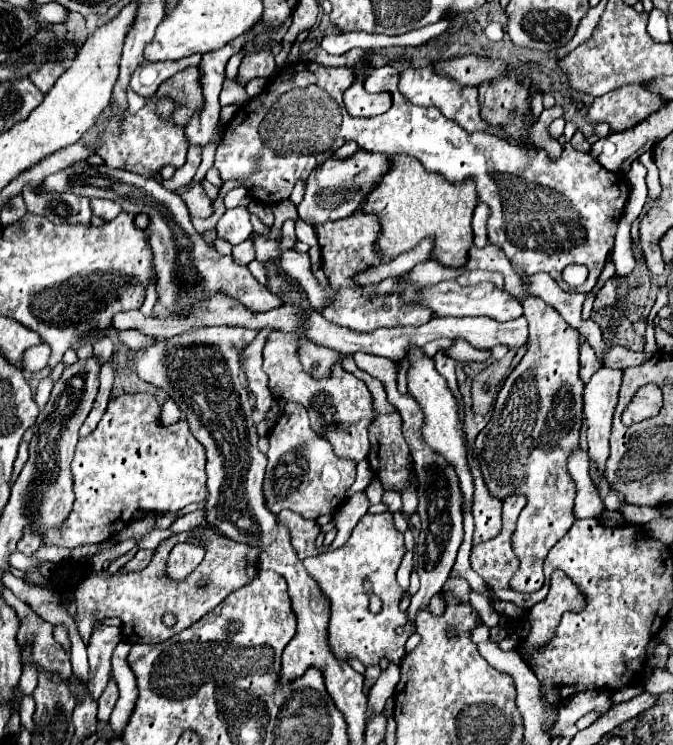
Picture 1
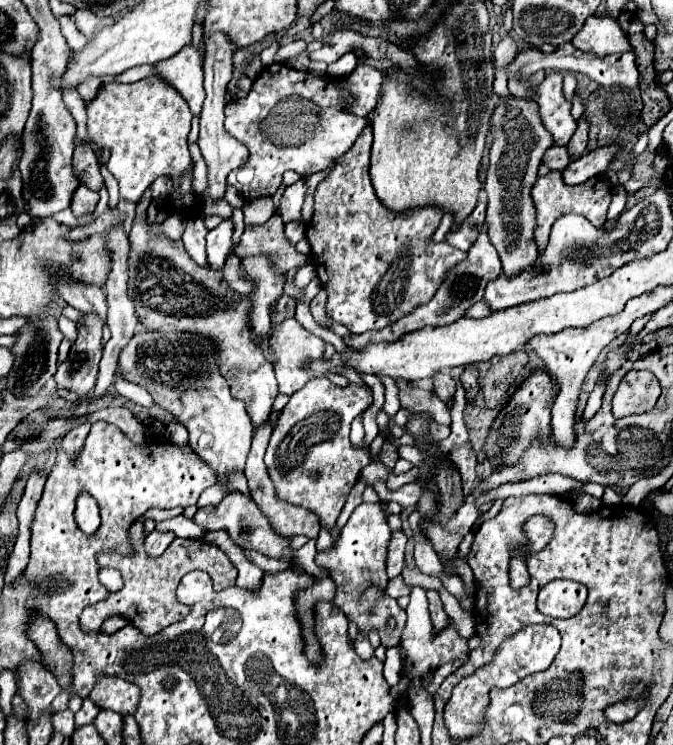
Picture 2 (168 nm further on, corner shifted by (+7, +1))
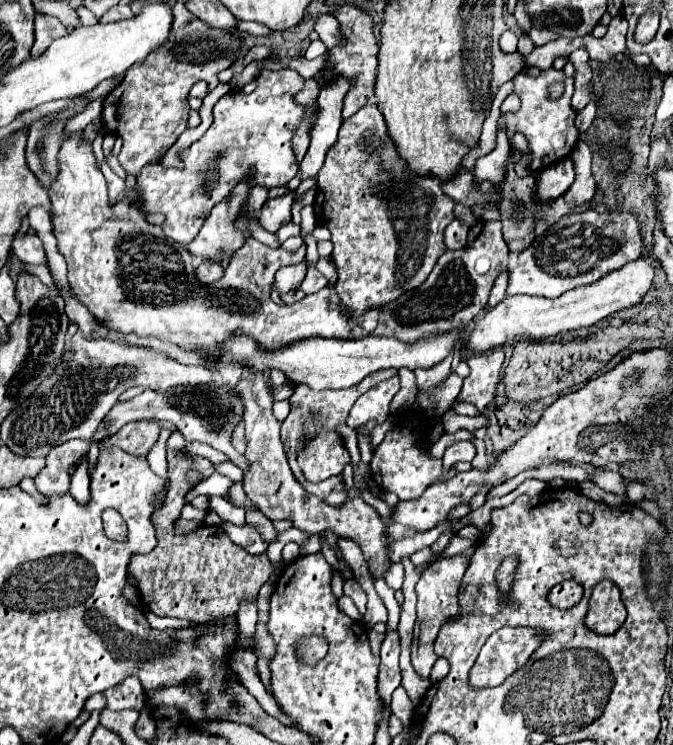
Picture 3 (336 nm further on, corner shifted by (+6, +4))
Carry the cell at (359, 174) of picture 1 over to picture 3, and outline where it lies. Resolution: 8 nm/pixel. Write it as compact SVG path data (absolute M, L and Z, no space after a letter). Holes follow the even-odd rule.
M286 193L276 199L268 199L260 213L260 225L270 233L278 231L284 223L292 219L292 205L294 205L292 193Z

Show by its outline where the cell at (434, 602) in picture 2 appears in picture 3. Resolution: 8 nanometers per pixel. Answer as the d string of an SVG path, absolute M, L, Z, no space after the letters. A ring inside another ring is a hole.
M450 557L440 559L432 563L420 577L416 585L418 593L418 617L414 625L414 643L412 643L412 667L420 677L430 677L430 669L438 655L434 653L434 639L438 635L438 629L442 627L452 616L458 616L460 607L456 599L456 591L460 589L460 581L464 577L464 571L468 567L468 557Z

